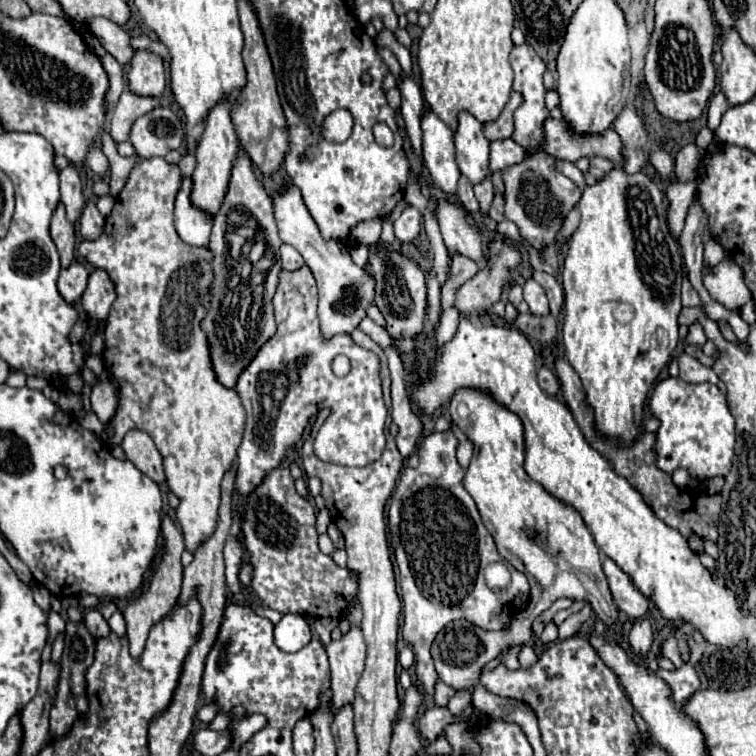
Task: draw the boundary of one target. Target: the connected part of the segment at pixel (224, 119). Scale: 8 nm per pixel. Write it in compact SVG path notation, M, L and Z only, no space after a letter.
M223 100L221 104L217 104L211 110L211 116L207 116L207 128L205 128L203 140L199 142L199 148L195 152L197 166L195 166L195 172L191 176L191 180L193 180L191 204L195 208L199 208L201 212L209 214L211 218L219 212L223 198L227 194L231 168L233 168L233 162L237 160L237 152L239 152L239 140L235 136L235 130L233 130L231 118L229 118L229 104L227 104L227 100Z

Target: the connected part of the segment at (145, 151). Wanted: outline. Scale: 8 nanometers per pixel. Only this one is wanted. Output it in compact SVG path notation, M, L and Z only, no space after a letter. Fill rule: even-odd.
M157 106L133 122L131 132L129 132L129 140L131 140L139 158L165 156L169 150L179 150L183 146L183 126L173 110Z

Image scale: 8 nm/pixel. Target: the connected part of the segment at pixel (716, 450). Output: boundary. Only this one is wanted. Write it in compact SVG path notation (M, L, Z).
M681 378L661 380L649 400L649 408L655 418L661 420L657 430L657 466L673 474L677 468L685 468L695 478L725 476L731 470L733 446L735 446L735 420L729 412L725 394L715 384L689 384Z

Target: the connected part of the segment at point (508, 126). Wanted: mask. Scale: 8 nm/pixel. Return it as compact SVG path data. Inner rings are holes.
M511 92L511 100L509 100L507 106L503 108L499 120L483 126L483 132L485 132L485 138L487 138L487 140L493 142L493 140L511 138L511 134L513 134L513 112L519 108L521 102L523 102L523 98L521 98L517 92Z

